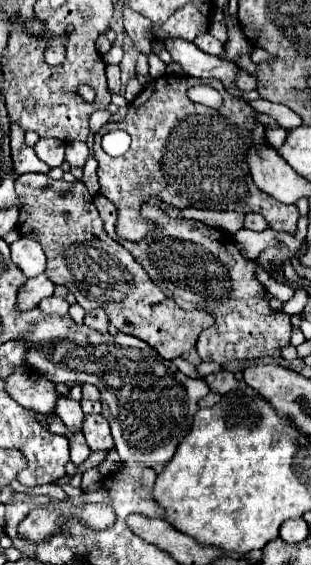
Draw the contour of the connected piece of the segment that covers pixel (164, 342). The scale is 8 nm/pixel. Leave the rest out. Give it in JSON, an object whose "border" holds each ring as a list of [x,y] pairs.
{"border":[[[24,173],[16,179],[16,193],[20,197],[20,219],[16,229],[20,235],[30,237],[38,241],[48,257],[48,267],[46,267],[46,277],[54,281],[56,285],[68,287],[70,293],[74,293],[78,305],[82,305],[86,311],[92,309],[104,309],[108,313],[110,323],[120,331],[134,335],[142,341],[146,341],[150,347],[158,351],[160,357],[164,359],[176,359],[182,353],[190,351],[196,345],[198,335],[202,329],[208,329],[214,325],[212,313],[204,309],[194,309],[186,311],[180,309],[170,297],[166,297],[144,273],[142,265],[136,263],[136,259],[118,243],[112,241],[104,229],[102,229],[102,219],[98,215],[98,209],[94,205],[94,197],[88,193],[84,183],[80,181],[54,181],[44,173]]]}

